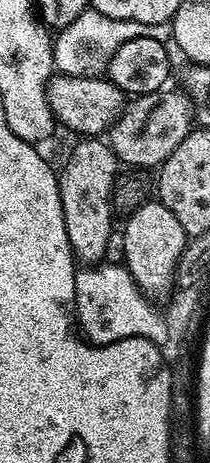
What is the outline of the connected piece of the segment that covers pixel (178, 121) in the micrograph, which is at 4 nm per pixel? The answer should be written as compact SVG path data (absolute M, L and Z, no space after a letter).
M161 89L149 95L137 95L125 106L106 139L121 164L159 168L194 130L192 100L183 90Z

